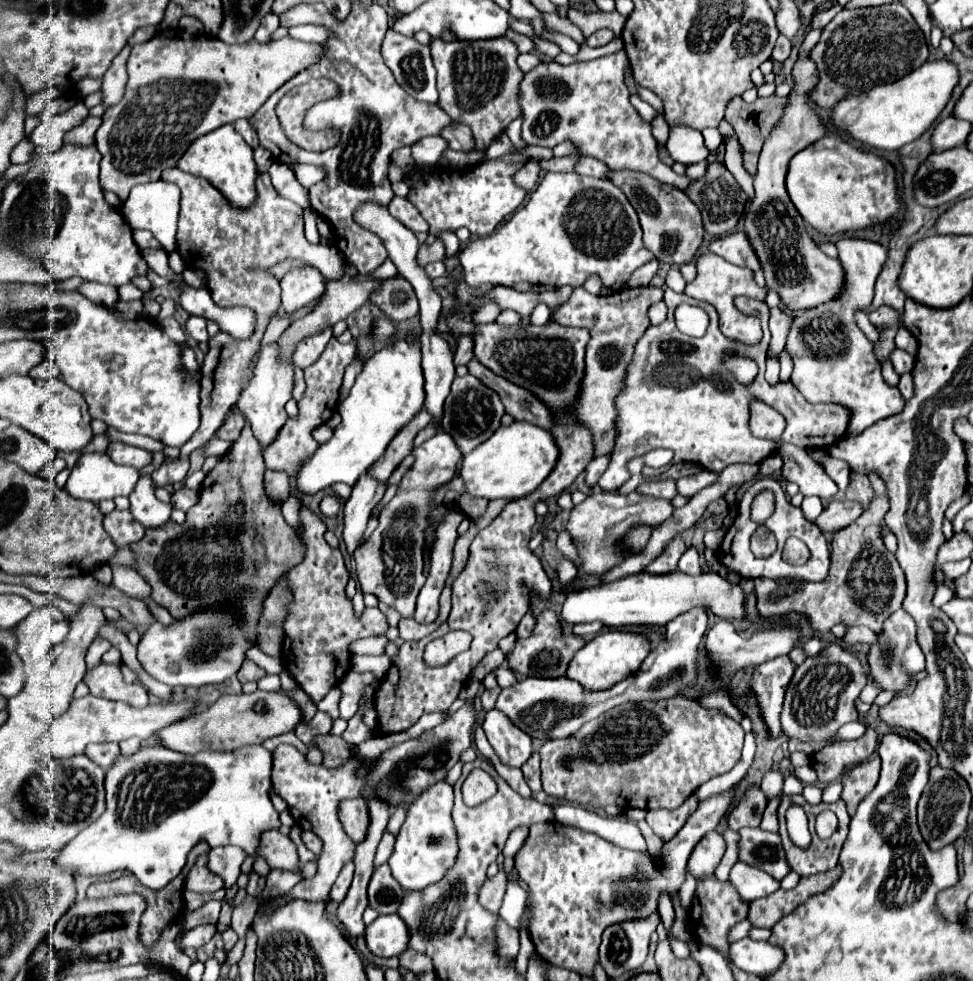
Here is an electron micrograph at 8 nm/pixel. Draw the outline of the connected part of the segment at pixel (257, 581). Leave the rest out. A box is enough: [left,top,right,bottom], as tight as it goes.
[132,422,304,642]

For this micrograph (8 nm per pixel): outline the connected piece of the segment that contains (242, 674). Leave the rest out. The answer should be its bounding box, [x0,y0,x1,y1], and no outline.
[238,660,266,684]

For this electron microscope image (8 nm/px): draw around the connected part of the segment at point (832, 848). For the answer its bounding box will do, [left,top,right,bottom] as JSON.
[778,796,850,876]

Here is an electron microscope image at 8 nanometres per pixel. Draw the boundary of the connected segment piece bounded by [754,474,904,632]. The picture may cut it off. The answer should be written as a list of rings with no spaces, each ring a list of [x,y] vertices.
[[[870,476],[874,488],[874,500],[868,510],[854,520],[848,528],[842,528],[832,538],[832,562],[830,574],[824,582],[808,582],[800,586],[800,592],[794,596],[786,596],[784,600],[770,600],[768,592],[774,592],[776,586],[772,580],[756,578],[756,592],[760,594],[760,614],[784,614],[784,612],[802,612],[810,618],[816,632],[826,632],[834,624],[848,626],[868,626],[874,632],[882,632],[884,620],[892,616],[902,606],[904,600],[904,572],[892,552],[884,548],[882,542],[882,526],[884,516],[888,512],[888,494],[884,488],[884,480],[880,476]]]

